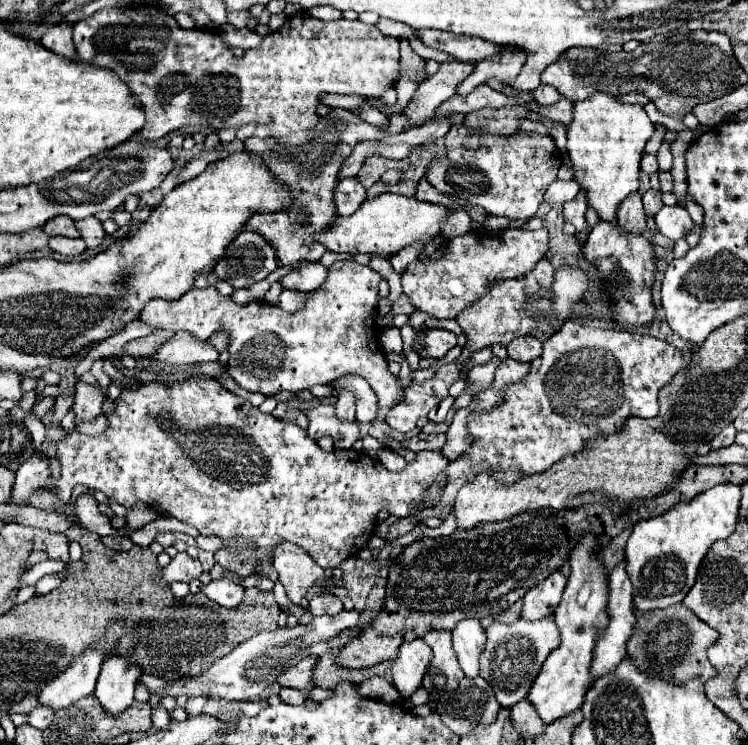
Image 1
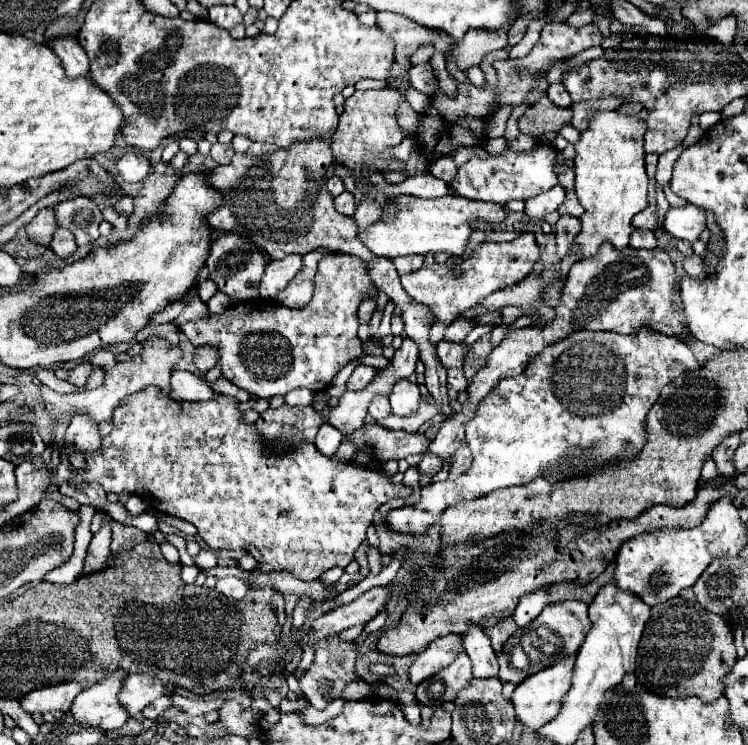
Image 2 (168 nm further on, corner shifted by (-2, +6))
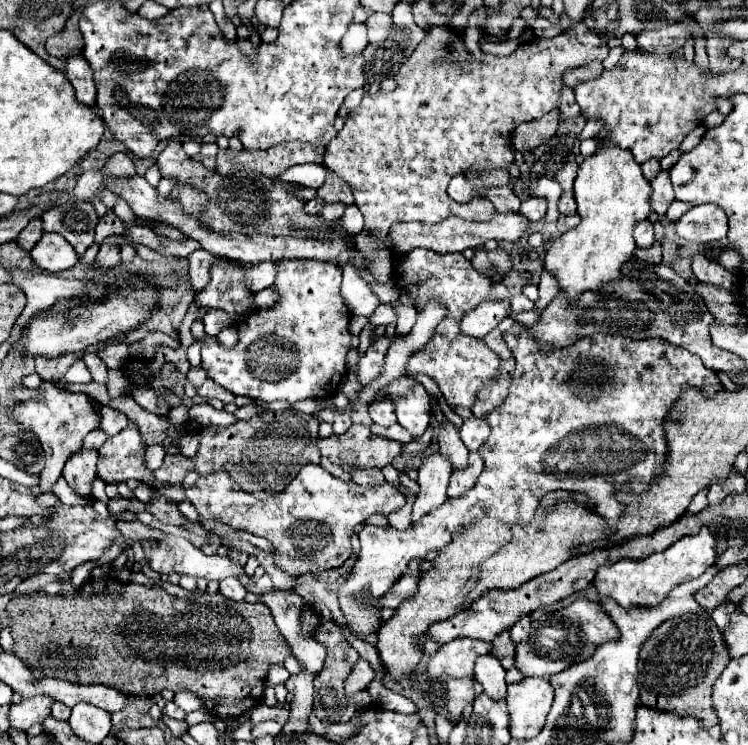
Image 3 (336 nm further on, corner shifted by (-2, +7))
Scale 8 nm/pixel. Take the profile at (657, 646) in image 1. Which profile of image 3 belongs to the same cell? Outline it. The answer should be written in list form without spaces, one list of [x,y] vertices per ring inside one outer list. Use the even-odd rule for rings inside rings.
[[[696,616],[694,620],[666,620],[662,622],[652,636],[644,642],[638,660],[638,686],[640,686],[640,704],[654,710],[672,712],[676,716],[692,716],[700,722],[702,728],[712,728],[718,724],[712,708],[712,686],[730,662],[726,654],[726,644],[722,632],[708,616]]]

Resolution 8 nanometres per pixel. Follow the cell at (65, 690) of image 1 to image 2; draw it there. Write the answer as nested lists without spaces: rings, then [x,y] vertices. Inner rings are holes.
[[[68,681],[62,685],[52,685],[46,689],[36,689],[22,697],[22,707],[28,713],[46,713],[46,711],[70,711],[74,697],[84,687],[76,681]]]

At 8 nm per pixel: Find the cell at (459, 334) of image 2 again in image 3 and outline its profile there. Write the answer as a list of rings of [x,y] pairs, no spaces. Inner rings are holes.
[[[486,300],[464,316],[462,332],[474,338],[484,338],[508,316],[508,310],[510,310],[508,300]]]

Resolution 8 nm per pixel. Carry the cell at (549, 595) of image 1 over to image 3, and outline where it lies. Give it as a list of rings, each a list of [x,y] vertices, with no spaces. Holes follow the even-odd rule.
[[[522,616],[522,620],[518,620],[518,624],[512,626],[510,630],[510,638],[514,644],[526,642],[530,636],[530,616]]]

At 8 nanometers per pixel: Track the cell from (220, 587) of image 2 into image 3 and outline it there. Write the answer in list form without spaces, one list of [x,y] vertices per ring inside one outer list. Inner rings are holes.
[[[226,578],[220,582],[220,594],[230,600],[244,600],[246,588],[240,584],[238,578]]]

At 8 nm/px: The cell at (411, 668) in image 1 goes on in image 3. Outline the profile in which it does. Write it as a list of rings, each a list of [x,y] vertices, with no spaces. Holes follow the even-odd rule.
[[[456,638],[452,642],[446,642],[430,660],[428,674],[432,678],[438,678],[442,674],[448,674],[452,678],[466,678],[474,676],[474,662],[482,654],[490,654],[492,644],[474,640],[474,638]]]

